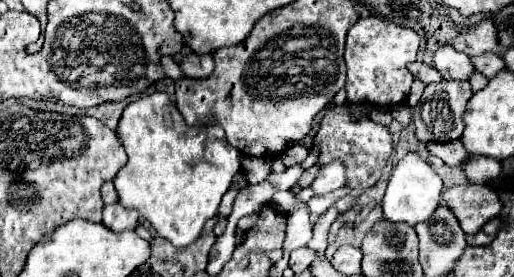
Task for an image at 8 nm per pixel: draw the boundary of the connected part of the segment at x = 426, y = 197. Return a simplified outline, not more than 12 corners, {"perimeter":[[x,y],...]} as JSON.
{"perimeter":[[418,154],[392,170],[384,220],[416,226],[438,208],[442,180]]}

